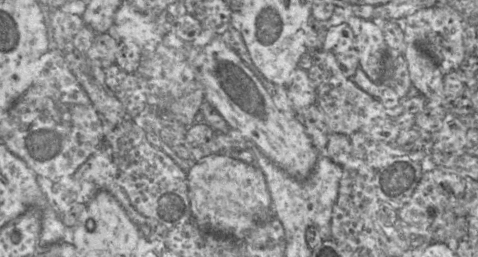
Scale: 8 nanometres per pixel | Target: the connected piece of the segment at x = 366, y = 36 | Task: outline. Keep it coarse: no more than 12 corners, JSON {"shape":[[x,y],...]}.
{"shape":[[343,17],[355,37],[359,65],[382,79],[386,43],[371,19]]}

